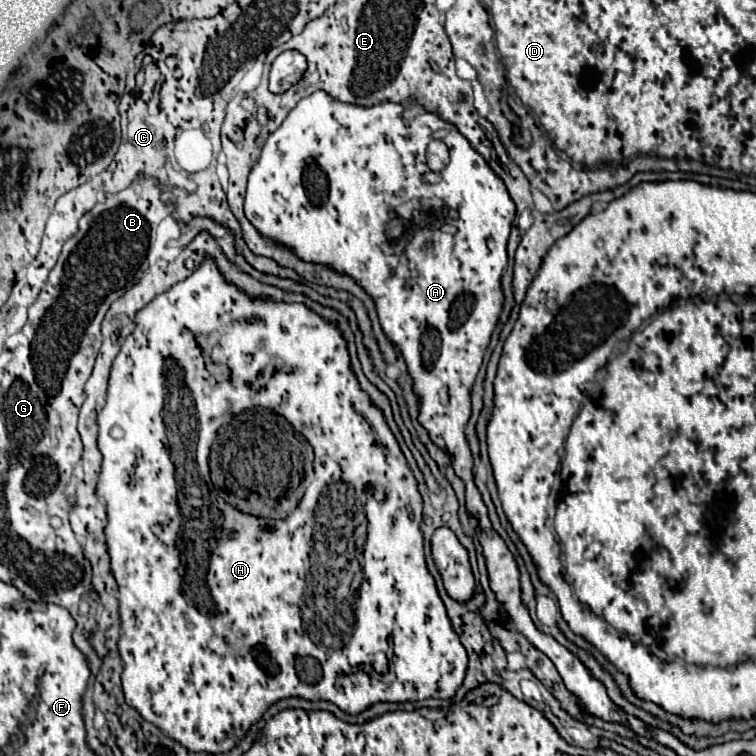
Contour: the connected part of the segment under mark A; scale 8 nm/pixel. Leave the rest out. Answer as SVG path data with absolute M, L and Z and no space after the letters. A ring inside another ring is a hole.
M316 91L304 99L288 113L284 123L270 133L262 147L262 155L258 163L252 167L248 175L248 191L244 199L244 213L246 219L264 235L266 239L272 239L274 243L280 243L282 247L292 247L300 259L306 263L324 263L324 267L332 267L332 271L340 271L342 275L348 275L368 291L368 295L374 299L378 321L382 325L382 331L388 341L392 341L400 355L406 361L406 369L412 377L412 391L418 397L418 421L428 431L434 445L438 445L444 453L452 457L452 467L460 479L464 479L466 485L466 511L478 521L478 539L482 545L482 553L486 559L490 589L496 595L496 601L500 603L500 623L504 627L512 627L512 631L522 633L538 651L542 651L558 669L560 677L564 679L564 685L572 695L576 695L580 711L600 717L610 723L622 723L628 725L636 735L652 737L656 731L648 729L640 719L626 715L622 709L618 709L606 695L606 689L600 681L596 681L590 671L556 639L550 635L540 633L530 615L528 609L522 605L520 599L520 571L516 567L516 561L512 553L508 551L506 543L494 533L486 507L482 503L482 497L474 485L472 477L472 457L470 449L464 437L464 425L470 419L470 389L478 375L478 369L482 365L482 357L486 351L486 345L490 343L490 335L498 323L498 315L502 311L502 287L500 277L508 263L506 255L506 241L510 235L512 219L514 219L514 203L500 181L500 177L494 175L494 171L488 167L488 163L482 159L478 151L470 147L470 143L448 123L444 123L436 113L420 113L414 121L404 123L400 119L402 105L398 103L382 103L374 107L358 107L334 101L324 91ZM434 131L446 131L444 143L450 149L450 163L444 169L444 181L438 177L438 181L431 181L434 175L426 165L426 147L434 139ZM423 197L437 197L448 205L448 211L458 211L458 219L454 221L458 233L454 237L448 237L448 241L442 245L436 239L424 251L406 251L408 253L408 269L416 271L416 277L404 277L398 275L396 263L390 255L384 255L384 233L382 227L390 213L400 205L413 199Z

